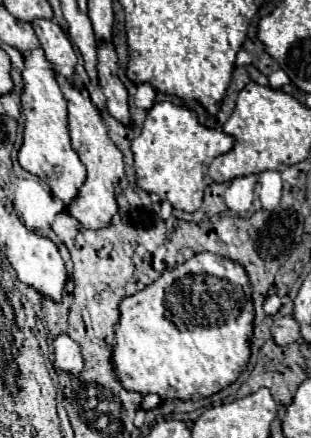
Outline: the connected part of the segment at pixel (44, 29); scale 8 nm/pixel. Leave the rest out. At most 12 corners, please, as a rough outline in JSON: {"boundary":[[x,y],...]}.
{"boundary":[[34,19],[46,59],[72,81],[76,53],[52,19]]}

